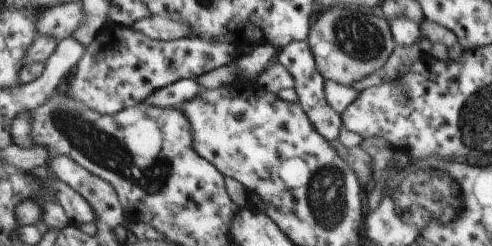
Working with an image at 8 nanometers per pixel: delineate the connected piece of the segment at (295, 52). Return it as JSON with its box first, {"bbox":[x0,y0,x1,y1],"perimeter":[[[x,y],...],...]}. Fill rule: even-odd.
{"bbox":[277,40,341,142],"perimeter":[[[297,40],[288,43],[284,48],[280,48],[277,53],[277,61],[294,77],[294,89],[299,98],[299,104],[307,114],[311,125],[315,131],[324,137],[328,142],[337,140],[341,131],[341,116],[330,107],[324,94],[325,79],[318,70],[313,52],[309,47],[308,40]]]}

